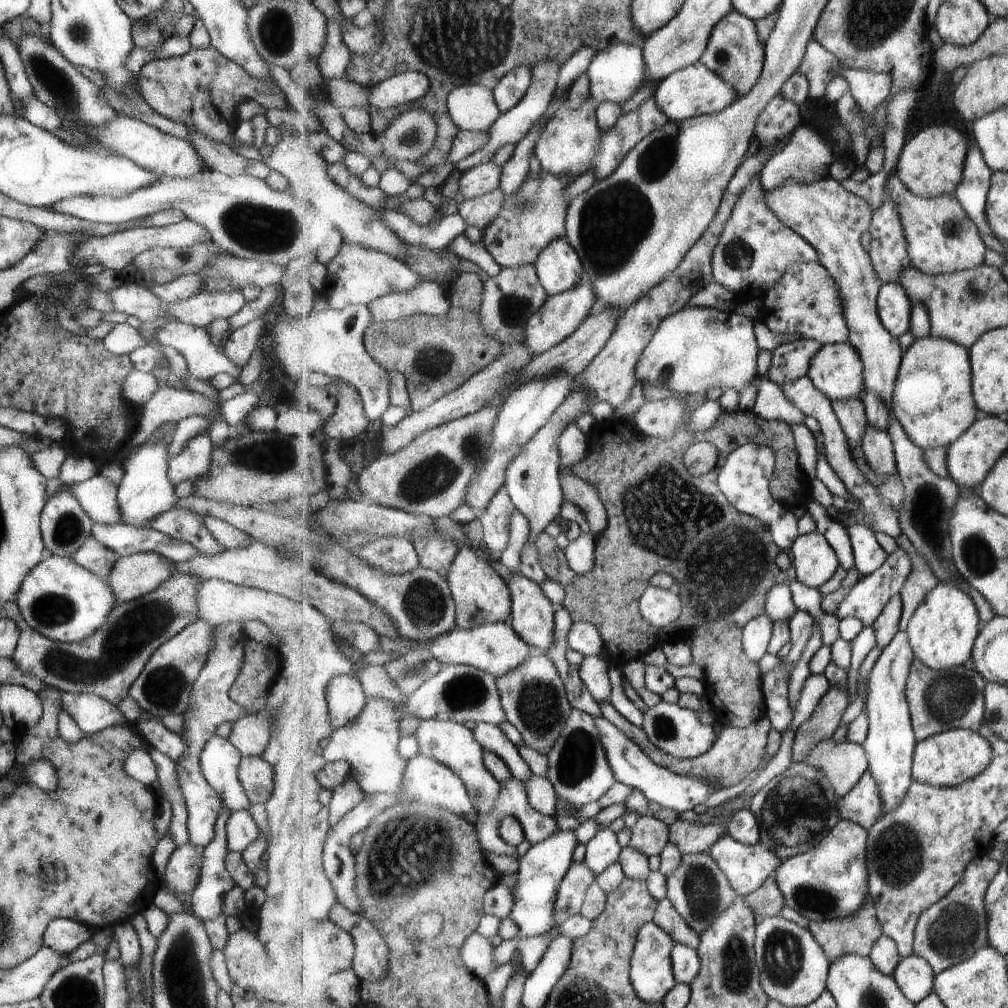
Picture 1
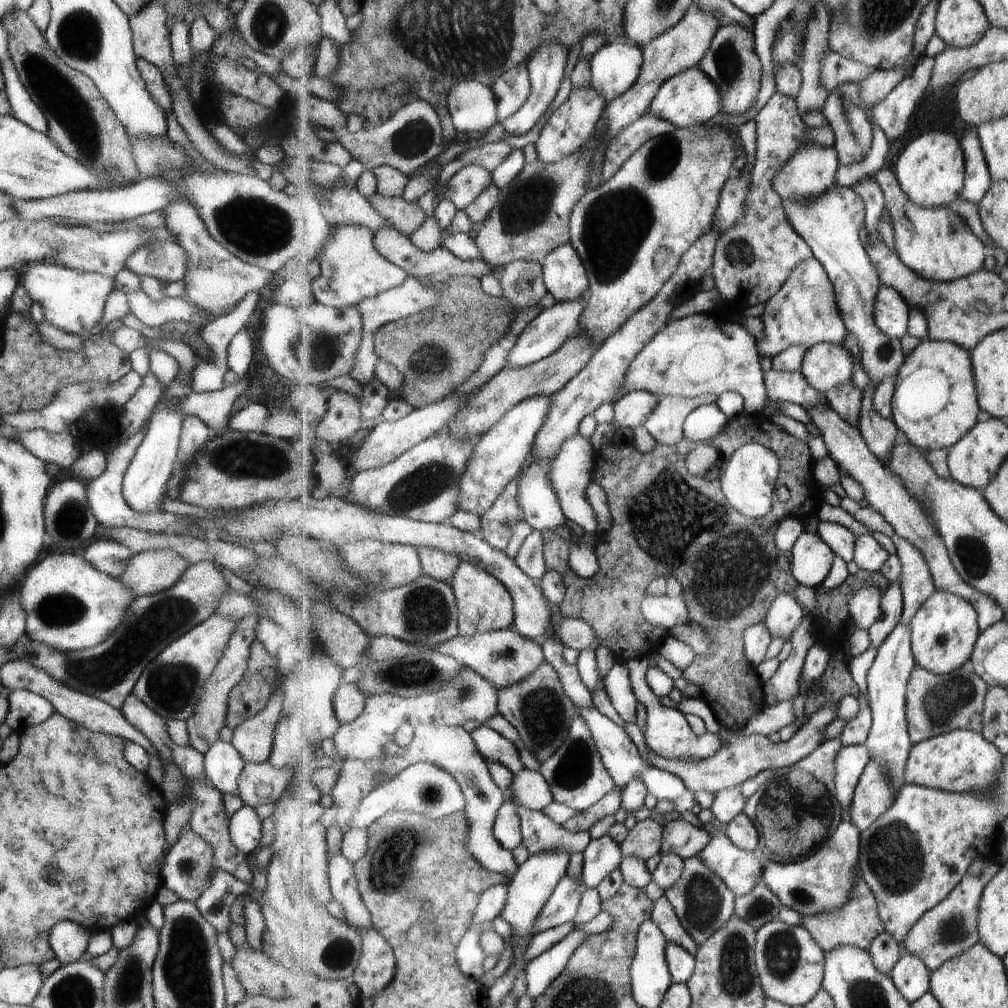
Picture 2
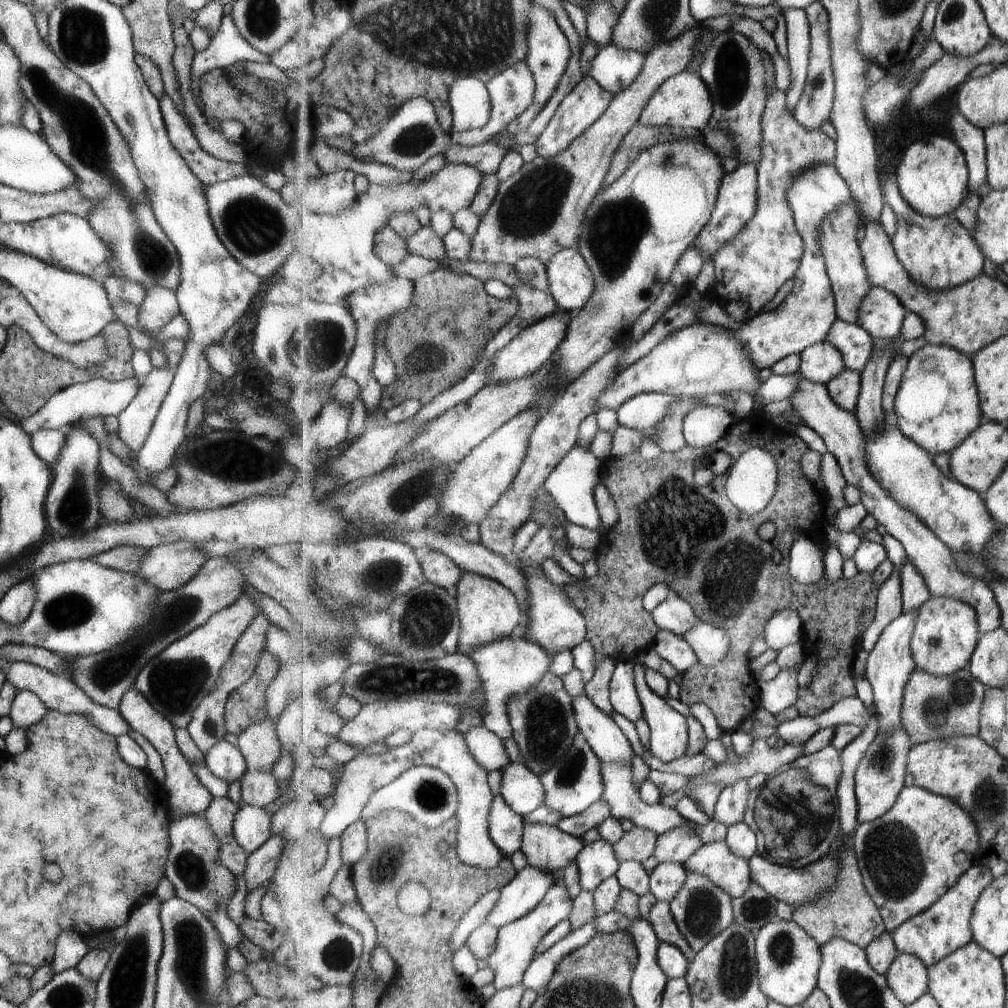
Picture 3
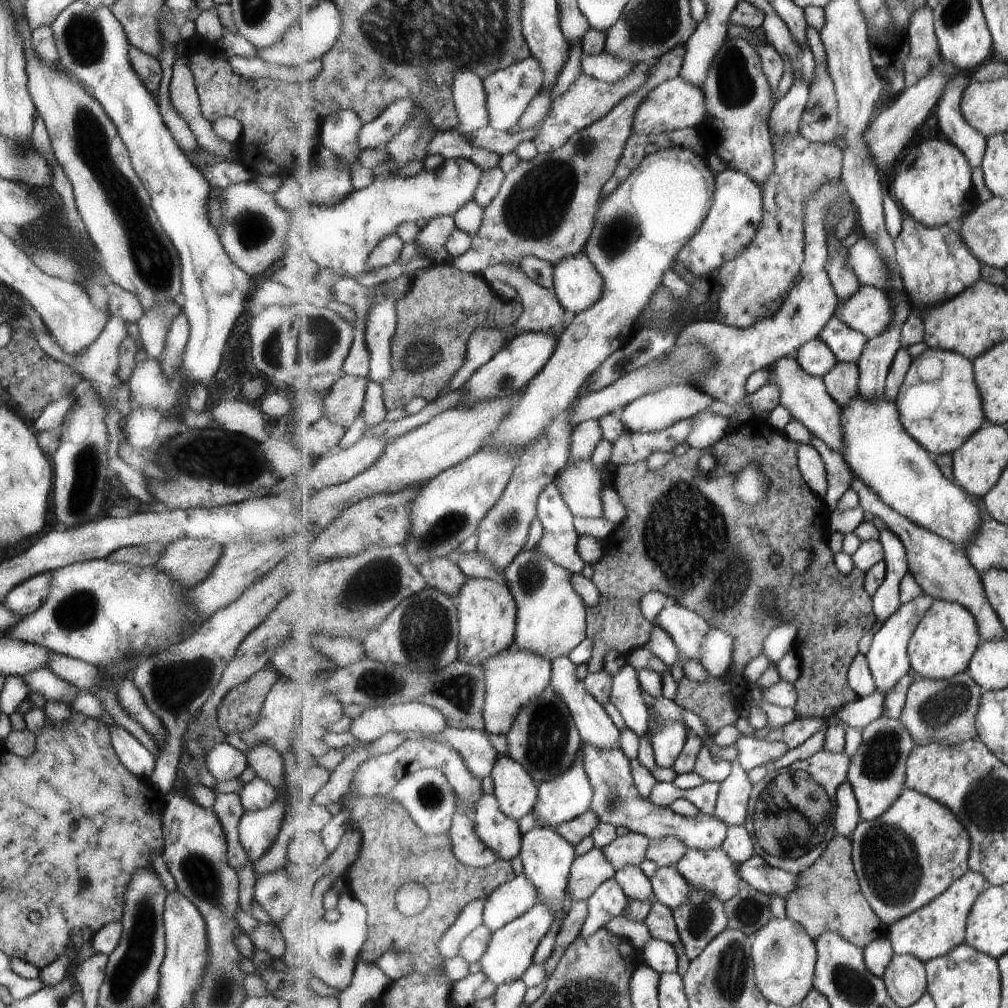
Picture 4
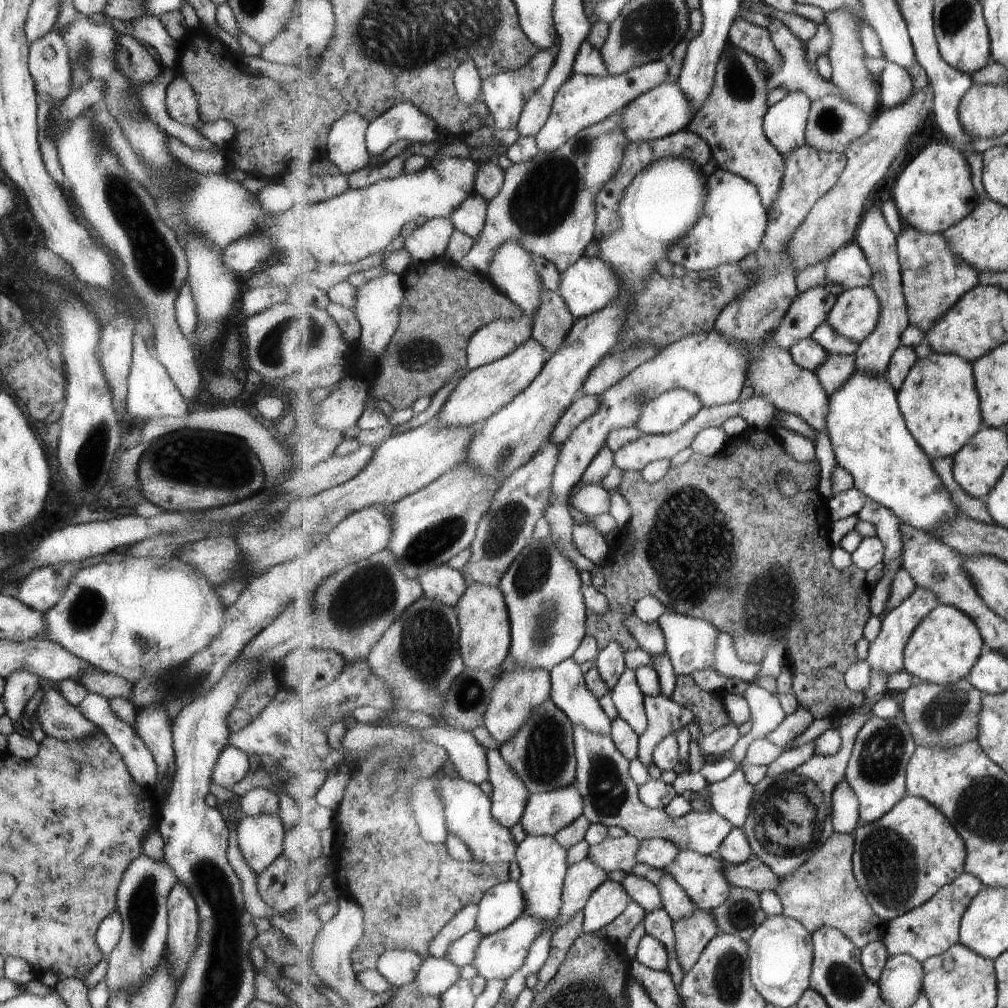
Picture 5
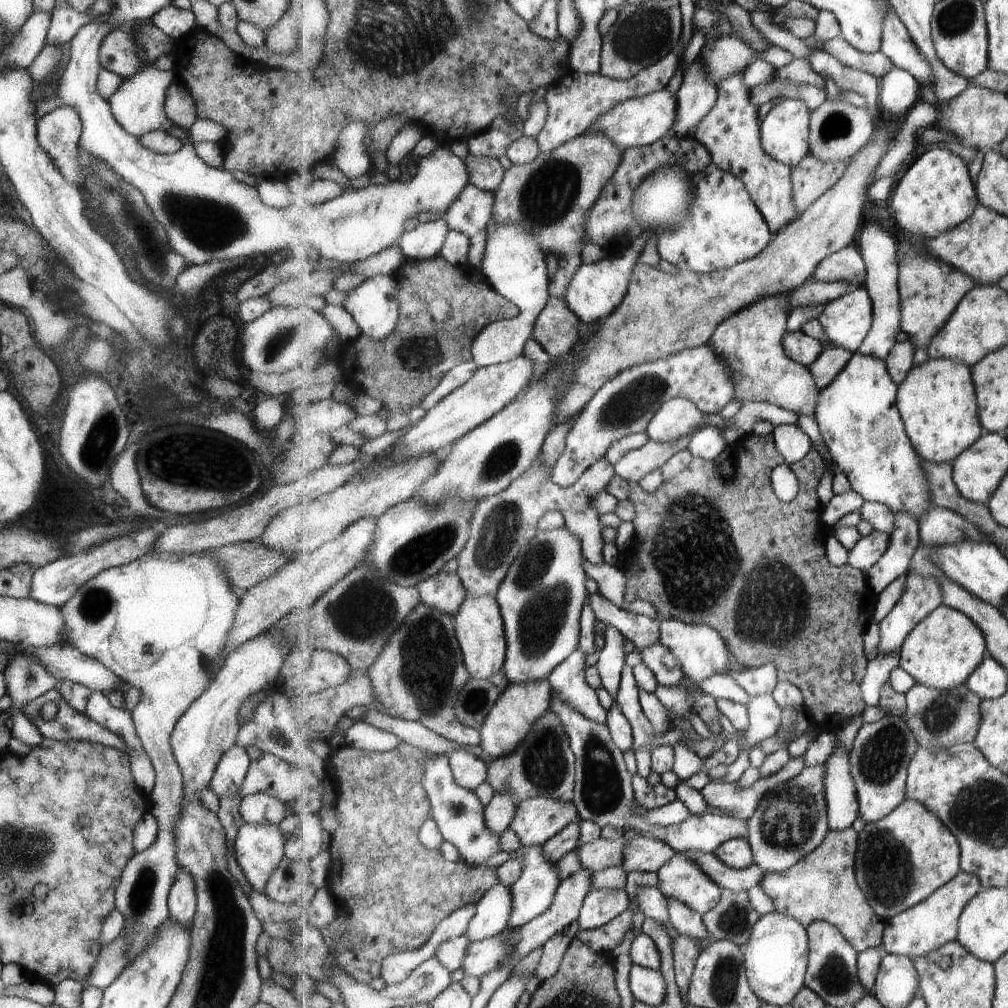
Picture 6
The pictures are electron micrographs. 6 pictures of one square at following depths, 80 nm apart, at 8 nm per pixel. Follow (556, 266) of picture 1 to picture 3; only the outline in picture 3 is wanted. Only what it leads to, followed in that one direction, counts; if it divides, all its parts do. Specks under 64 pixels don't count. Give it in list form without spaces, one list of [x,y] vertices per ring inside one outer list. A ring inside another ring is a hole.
[[[579,248],[565,249],[547,266],[550,291],[560,311],[580,311],[596,290],[596,276],[582,252]]]

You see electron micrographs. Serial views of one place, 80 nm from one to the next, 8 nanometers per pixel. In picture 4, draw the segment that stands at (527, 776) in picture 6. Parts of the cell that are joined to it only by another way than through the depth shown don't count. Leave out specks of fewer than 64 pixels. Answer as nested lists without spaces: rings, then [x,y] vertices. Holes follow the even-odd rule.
[[[551,685],[541,696],[523,708],[506,739],[508,756],[525,767],[538,787],[567,772],[577,760],[582,748],[582,736],[568,704],[561,700]]]

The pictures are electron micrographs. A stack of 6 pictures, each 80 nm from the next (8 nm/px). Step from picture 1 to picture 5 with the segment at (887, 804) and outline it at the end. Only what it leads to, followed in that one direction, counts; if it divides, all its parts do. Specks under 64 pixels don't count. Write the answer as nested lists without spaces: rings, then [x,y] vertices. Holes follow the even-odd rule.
[[[918,586],[904,603],[901,603],[897,608],[881,617],[881,631],[869,646],[868,661],[872,668],[885,670],[889,676],[896,672],[905,671],[904,650],[911,635],[939,605],[940,598],[931,589]]]

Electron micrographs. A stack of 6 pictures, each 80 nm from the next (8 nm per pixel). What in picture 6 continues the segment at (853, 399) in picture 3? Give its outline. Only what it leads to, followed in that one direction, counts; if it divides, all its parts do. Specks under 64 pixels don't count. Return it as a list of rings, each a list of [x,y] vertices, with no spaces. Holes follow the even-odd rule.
[[[835,346],[826,347],[817,360],[808,369],[815,377],[818,389],[829,386],[835,377],[847,366],[848,360],[854,354],[847,349]]]

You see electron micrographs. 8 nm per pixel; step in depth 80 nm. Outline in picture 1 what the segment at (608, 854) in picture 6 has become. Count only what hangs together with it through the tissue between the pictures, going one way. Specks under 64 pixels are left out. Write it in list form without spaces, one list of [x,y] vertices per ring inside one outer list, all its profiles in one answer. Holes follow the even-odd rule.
[[[652,815],[640,816],[632,831],[630,846],[649,859],[660,856],[670,842],[669,826]]]

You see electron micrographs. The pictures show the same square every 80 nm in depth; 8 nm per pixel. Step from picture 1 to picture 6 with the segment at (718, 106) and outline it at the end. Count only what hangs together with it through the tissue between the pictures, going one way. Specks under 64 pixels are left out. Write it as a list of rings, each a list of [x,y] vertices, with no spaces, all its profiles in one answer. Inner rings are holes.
[[[668,88],[663,89],[644,97],[620,102],[601,119],[597,119],[587,132],[597,134],[603,132],[604,136],[621,148],[623,152],[627,149],[647,146],[668,136],[675,127],[678,108],[677,94],[669,92]]]

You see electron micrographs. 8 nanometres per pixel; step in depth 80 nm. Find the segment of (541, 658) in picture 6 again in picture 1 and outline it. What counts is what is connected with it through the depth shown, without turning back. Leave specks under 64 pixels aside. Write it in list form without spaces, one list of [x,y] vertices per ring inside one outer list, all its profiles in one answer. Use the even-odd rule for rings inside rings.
[[[589,621],[573,622],[568,632],[568,644],[584,657],[600,655],[605,643],[600,630]]]

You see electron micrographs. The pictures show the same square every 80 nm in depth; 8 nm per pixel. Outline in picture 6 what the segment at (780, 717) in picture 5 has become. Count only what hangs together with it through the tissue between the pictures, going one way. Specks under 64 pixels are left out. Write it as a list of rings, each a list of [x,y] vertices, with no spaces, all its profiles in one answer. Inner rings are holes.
[[[772,694],[751,697],[747,710],[749,726],[739,744],[740,751],[775,738],[782,728],[784,718],[782,708]]]

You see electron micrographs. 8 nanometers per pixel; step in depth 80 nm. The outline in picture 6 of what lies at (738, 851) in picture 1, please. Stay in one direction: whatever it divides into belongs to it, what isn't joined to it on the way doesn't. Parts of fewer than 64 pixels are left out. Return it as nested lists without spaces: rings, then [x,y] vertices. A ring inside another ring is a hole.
[[[677,853],[657,872],[659,890],[668,899],[683,902],[704,915],[713,910],[721,900],[723,889],[696,861]]]

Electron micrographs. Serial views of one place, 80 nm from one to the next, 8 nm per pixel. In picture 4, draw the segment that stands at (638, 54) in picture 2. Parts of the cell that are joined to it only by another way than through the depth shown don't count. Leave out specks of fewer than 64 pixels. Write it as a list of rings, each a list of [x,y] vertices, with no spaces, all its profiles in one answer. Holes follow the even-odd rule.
[[[603,51],[598,55],[583,52],[581,66],[583,74],[613,84],[615,81],[619,82],[623,77],[626,77],[635,65]]]

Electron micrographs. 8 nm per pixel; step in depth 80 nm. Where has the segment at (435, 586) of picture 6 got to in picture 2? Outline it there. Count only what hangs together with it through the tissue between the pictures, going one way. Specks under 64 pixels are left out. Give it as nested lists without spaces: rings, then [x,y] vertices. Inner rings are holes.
[[[425,547],[418,549],[418,552],[425,575],[452,584],[453,577],[462,563],[457,555]]]

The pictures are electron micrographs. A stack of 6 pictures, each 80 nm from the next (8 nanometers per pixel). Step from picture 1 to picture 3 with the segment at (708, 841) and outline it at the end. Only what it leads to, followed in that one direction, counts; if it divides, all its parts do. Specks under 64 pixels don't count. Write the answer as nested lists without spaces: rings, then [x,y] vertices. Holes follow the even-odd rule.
[[[686,827],[669,831],[658,837],[653,857],[658,858],[660,864],[679,863],[683,865],[703,845],[698,835]]]

